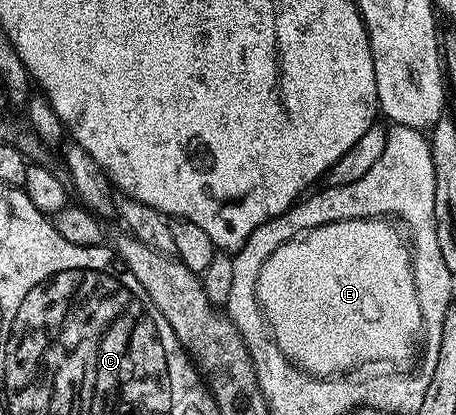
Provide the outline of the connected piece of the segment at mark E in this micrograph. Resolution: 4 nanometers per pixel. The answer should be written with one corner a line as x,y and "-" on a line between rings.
364,217
363,219
347,219
339,223
327,223
314,229
307,229
295,239
283,243
263,263
263,271
259,271
255,289
261,289
261,305
269,313
269,321
273,321
273,329
277,329
277,341
281,341
281,349
289,353
289,357
297,357
305,369
317,369
317,373
329,373
329,369
345,369
345,365
353,365
353,361
363,361
361,357
409,357
409,349
413,349
413,333
417,333
418,309
413,298
412,282
409,279
408,257
402,249
401,241
383,217

